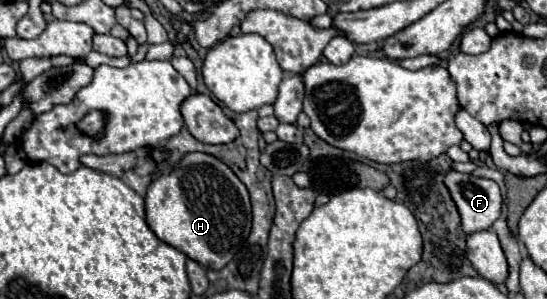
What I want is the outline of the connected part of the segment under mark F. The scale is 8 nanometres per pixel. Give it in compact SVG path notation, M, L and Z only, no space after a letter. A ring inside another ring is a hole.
M451 171L445 177L453 201L461 215L461 227L467 235L489 229L501 215L501 191L499 185L475 175Z

